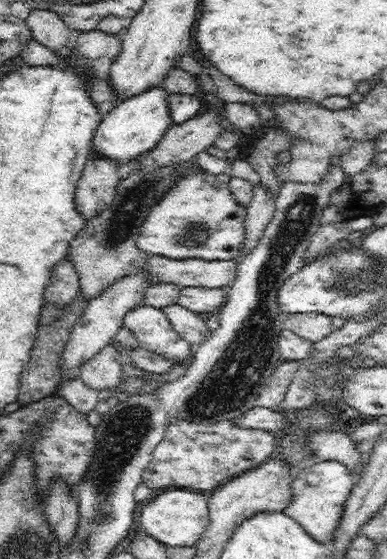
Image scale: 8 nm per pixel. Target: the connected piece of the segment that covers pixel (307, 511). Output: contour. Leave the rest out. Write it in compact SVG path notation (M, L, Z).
M317 460L312 466L295 471L291 483L292 499L283 512L297 521L316 541L332 541L356 478L340 461Z

